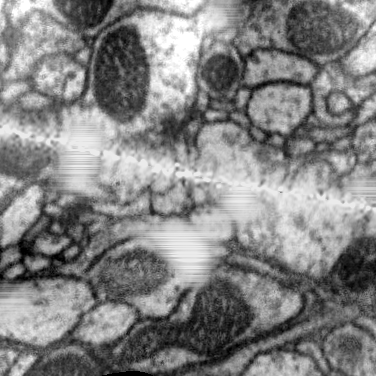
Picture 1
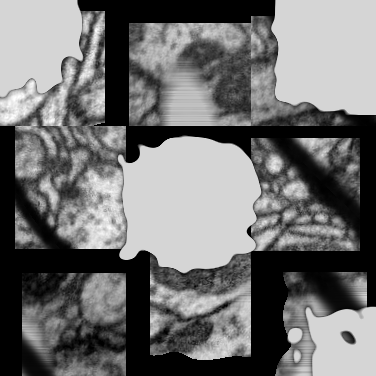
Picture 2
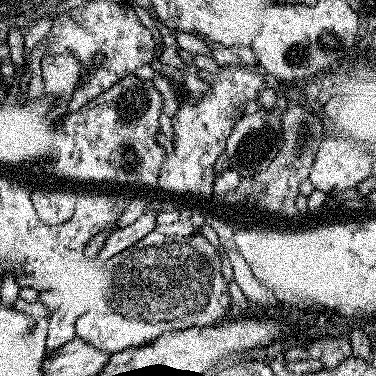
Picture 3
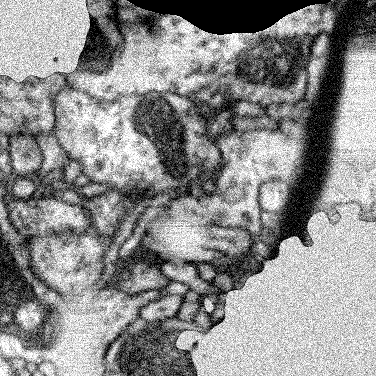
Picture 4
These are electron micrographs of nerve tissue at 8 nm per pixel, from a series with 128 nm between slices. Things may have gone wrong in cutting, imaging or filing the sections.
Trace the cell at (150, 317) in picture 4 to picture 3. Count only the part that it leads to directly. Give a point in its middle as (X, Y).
(114, 135)

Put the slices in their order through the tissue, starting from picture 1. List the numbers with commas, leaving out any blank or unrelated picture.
1, 2, 3, 4

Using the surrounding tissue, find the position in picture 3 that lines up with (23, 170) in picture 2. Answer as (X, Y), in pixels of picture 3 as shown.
(121, 72)

